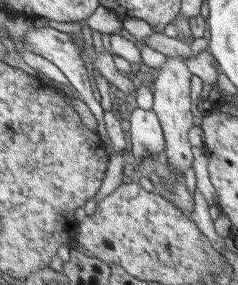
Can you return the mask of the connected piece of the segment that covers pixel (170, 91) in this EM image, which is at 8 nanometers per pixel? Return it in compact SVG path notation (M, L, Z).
M165 55L165 63L159 67L157 76L150 79L153 83L152 111L156 114L164 138L163 156L176 172L180 172L180 178L183 178L184 170L191 167L193 160L191 144L187 138L187 130L193 126L190 114L190 78L192 74L188 71L187 65L183 63L184 59L175 55Z

